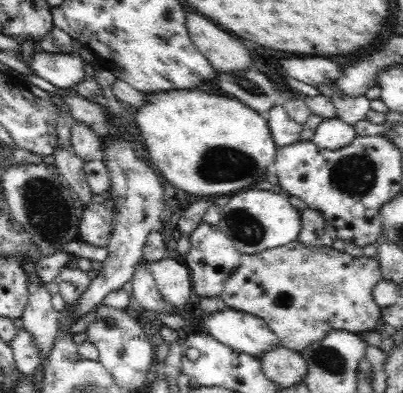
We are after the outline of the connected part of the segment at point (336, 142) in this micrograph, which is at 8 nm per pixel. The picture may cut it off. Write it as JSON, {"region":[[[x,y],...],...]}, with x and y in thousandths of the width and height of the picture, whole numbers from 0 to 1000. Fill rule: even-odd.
{"region":[[[829,298],[792,313],[772,359],[797,379],[839,382],[868,366],[881,346],[878,323]]]}

